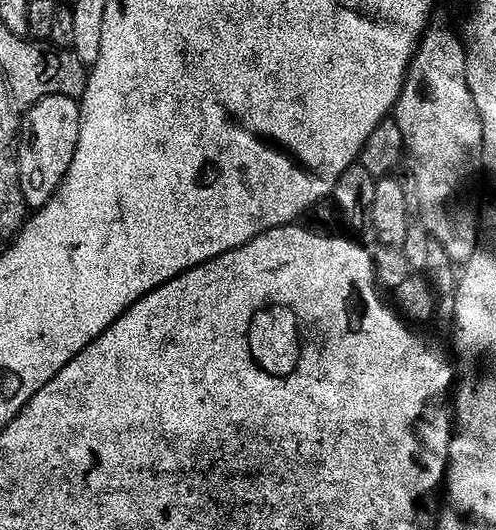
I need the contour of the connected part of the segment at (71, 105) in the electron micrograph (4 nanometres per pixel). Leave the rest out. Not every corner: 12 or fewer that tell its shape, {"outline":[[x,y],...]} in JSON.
{"outline":[[53,95],[22,114],[19,182],[38,207],[75,154],[79,101]]}

